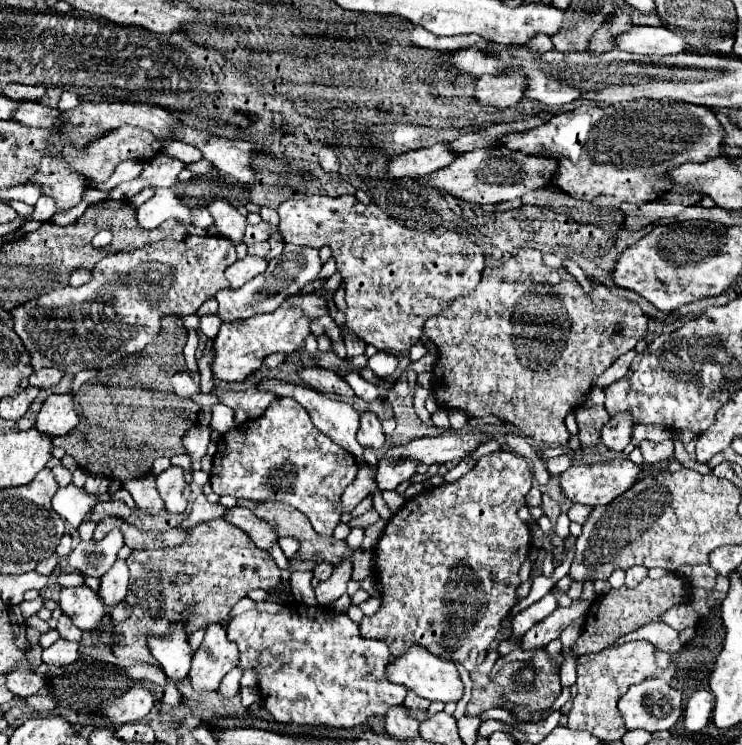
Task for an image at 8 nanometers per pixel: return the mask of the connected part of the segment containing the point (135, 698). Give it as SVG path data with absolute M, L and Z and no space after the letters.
M137 681L135 687L131 687L125 695L101 705L99 713L113 721L109 727L115 727L127 721L143 719L153 709L155 701L155 695L149 689L145 689L141 681Z

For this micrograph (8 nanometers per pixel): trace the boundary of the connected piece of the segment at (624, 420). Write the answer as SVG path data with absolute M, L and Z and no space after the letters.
M615 415L609 419L609 423L601 429L601 443L615 451L615 453L621 453L629 439L631 439L631 431L633 431L633 419L629 415Z

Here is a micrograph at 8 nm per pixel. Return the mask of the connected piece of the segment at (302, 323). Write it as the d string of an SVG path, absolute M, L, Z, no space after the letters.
M295 293L291 297L287 297L273 313L263 313L263 315L253 315L249 319L239 319L239 321L229 321L229 323L221 323L221 329L215 337L215 363L213 363L213 375L217 375L219 379L225 381L243 381L247 375L255 373L261 367L263 357L271 355L271 353L295 353L305 345L305 339L311 333L311 323L321 317L321 315L329 315L329 295L327 293Z

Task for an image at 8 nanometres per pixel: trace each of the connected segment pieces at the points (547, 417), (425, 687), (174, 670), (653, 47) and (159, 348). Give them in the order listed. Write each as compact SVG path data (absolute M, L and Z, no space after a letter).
M523 247L517 255L521 255L519 279L515 273L515 257L511 257L501 267L485 269L473 293L455 299L437 317L427 319L423 335L441 349L431 383L439 407L463 409L471 417L495 413L539 443L567 443L569 431L563 423L567 413L581 407L593 381L621 353L633 349L637 341L647 335L647 317L639 305L611 295L611 289L601 283L593 285L593 295L585 295L577 279L565 269L561 269L561 283L551 283L551 279L547 279L551 269L533 247Z
M411 645L399 657L395 657L387 665L387 679L393 683L399 683L399 685L405 685L407 689L415 691L419 697L425 697L429 701L443 701L443 703L459 701L463 695L463 683L459 679L457 667L451 661L433 655L423 645Z
M173 621L169 623L169 631L165 635L147 635L147 645L155 661L163 667L169 685L163 695L163 713L159 721L163 723L163 729L177 727L181 719L175 719L169 715L169 709L179 705L179 691L175 687L177 679L187 677L189 667L191 667L191 657L193 649L189 645L189 633L185 631L185 621Z
M633 25L615 41L615 49L639 53L639 55L677 55L687 49L685 41L665 27L641 27Z
M169 315L161 319L159 337L149 343L143 351L135 355L123 357L115 367L107 367L97 371L95 379L83 383L79 391L75 391L75 411L79 415L79 423L73 431L63 437L55 437L55 445L63 447L67 455L71 455L79 467L89 473L103 473L111 479L133 479L151 473L153 461L159 457L171 459L177 453L185 453L181 445L181 437L191 425L197 425L199 405L193 399L177 397L171 389L171 377L179 371L187 371L183 359L183 347L187 343L187 329L183 327L177 315Z

